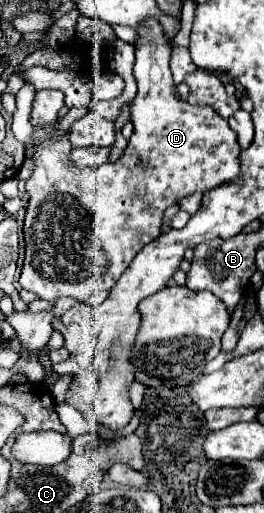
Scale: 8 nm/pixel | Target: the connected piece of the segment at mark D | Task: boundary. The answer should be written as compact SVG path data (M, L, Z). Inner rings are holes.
M155 17L145 19L137 29L135 45L135 65L133 77L137 81L137 97L131 105L131 123L135 127L133 137L129 139L129 147L125 155L117 163L105 163L97 169L91 167L73 167L69 163L69 132L61 133L53 141L43 141L35 149L35 171L33 177L27 179L29 193L29 209L25 215L25 243L27 253L25 261L41 261L41 263L23 263L21 271L21 287L37 293L41 299L57 299L57 297L73 297L81 303L87 301L91 293L109 291L123 271L131 265L133 257L153 239L159 237L161 217L169 205L175 205L181 197L191 195L195 191L211 191L213 187L227 183L237 175L237 155L241 149L237 147L237 135L221 119L211 107L193 107L183 99L173 95L173 79L169 69L171 45L169 37L163 33L161 23ZM87 231L97 231L99 247L83 247L89 235Z

